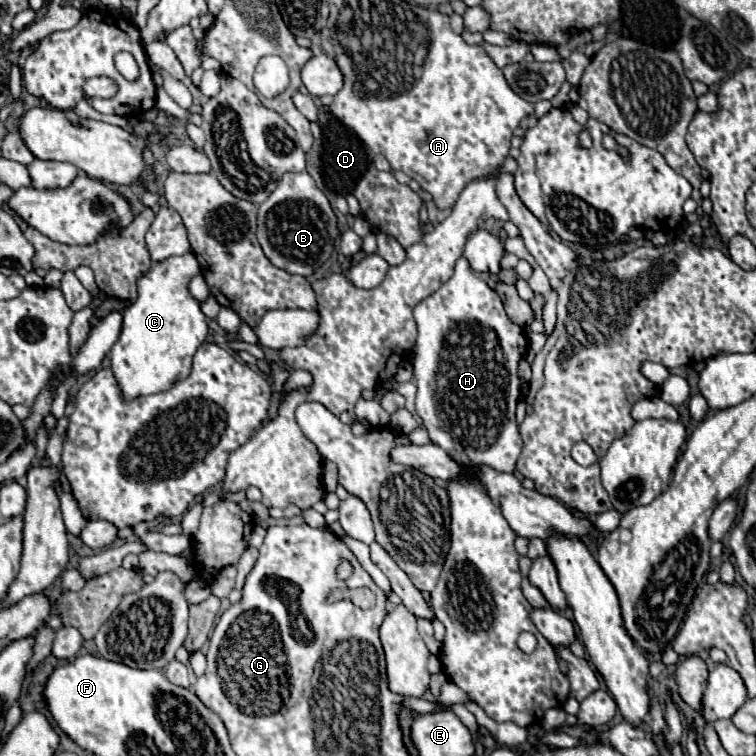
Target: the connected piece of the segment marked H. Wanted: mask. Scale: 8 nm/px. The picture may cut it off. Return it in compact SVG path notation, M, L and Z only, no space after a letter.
M464 256L456 262L452 278L414 308L414 318L418 326L414 360L414 378L418 388L416 412L424 420L432 442L450 452L450 456L464 466L486 464L494 470L514 470L522 450L522 438L514 412L520 396L516 368L528 348L524 330L510 322L498 294L486 286L480 274L472 272Z

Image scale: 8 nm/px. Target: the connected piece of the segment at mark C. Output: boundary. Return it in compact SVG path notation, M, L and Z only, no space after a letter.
M188 252L154 262L150 270L138 278L138 298L124 310L120 336L110 350L112 370L126 400L170 390L190 374L192 356L208 334L200 302L188 292L188 282L198 274L198 260Z

